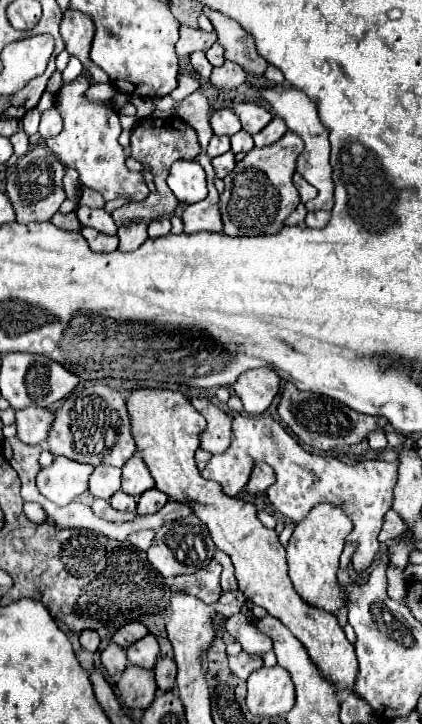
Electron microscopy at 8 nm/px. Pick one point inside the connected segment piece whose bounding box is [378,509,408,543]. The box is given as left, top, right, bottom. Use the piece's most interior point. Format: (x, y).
(393, 527)

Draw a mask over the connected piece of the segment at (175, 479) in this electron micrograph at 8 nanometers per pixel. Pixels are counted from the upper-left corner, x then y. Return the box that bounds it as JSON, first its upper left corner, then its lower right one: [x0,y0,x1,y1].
[128,389,358,695]

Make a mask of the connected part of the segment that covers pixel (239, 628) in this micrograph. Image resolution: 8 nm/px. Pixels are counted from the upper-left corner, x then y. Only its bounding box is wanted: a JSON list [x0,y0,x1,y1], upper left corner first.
[224,613,272,655]

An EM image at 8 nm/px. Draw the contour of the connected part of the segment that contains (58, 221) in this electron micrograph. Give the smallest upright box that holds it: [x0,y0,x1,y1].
[52,213,80,231]

